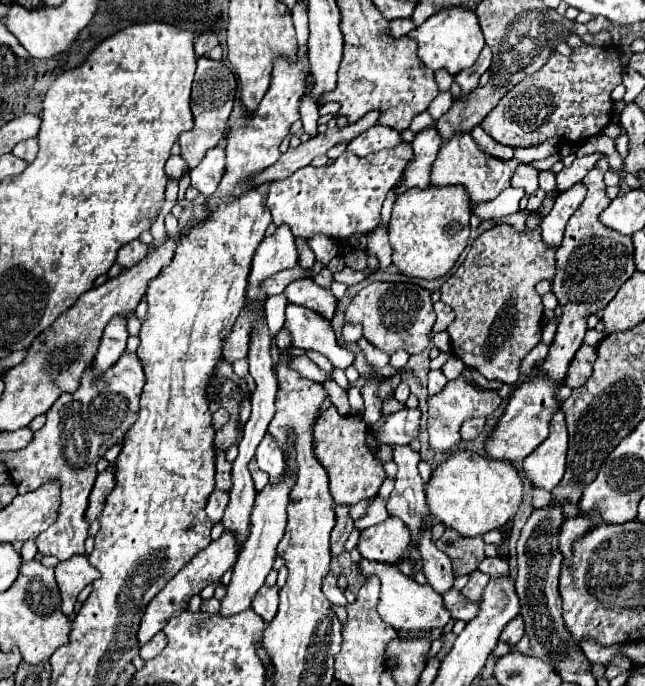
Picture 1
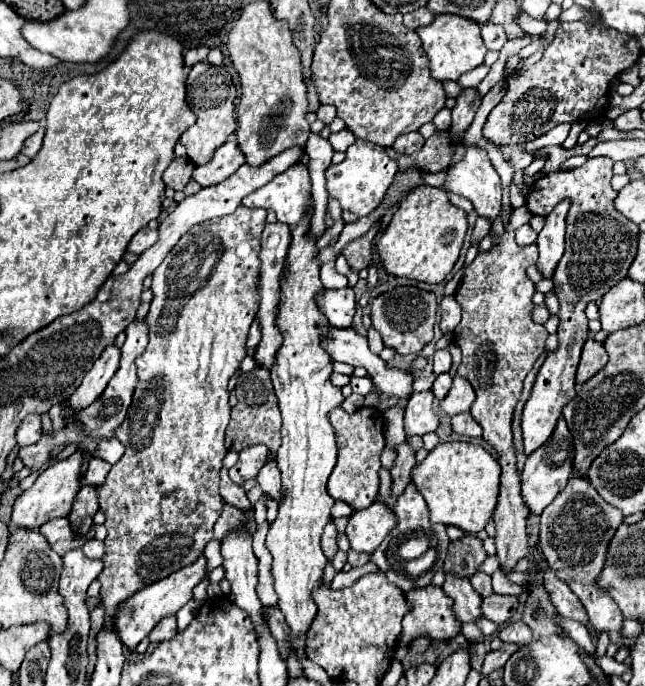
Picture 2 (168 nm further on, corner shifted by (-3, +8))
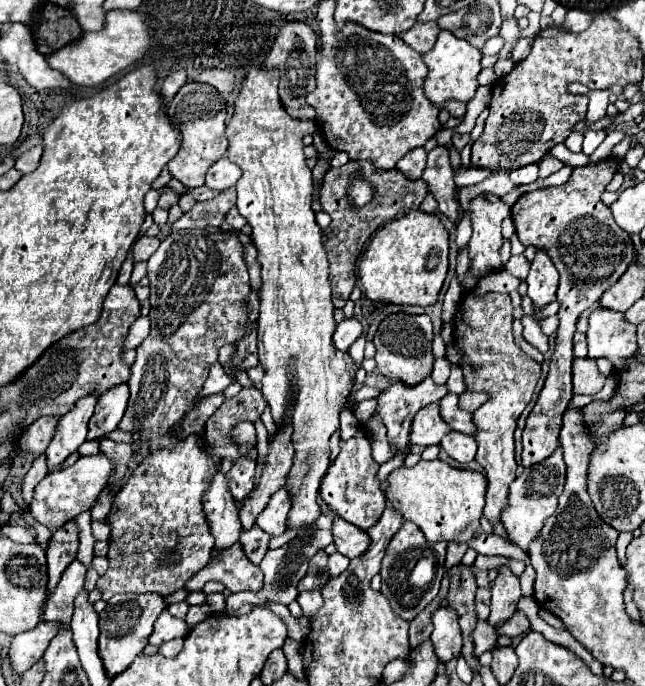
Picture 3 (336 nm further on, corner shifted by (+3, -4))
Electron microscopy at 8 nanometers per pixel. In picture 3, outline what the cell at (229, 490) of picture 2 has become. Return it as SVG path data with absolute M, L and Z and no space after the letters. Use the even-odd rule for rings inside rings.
M253 526L251 530L243 530L241 538L239 538L247 558L253 564L259 564L259 560L263 560L263 556L269 550L269 540L271 540L271 536L267 532L263 532L259 526Z

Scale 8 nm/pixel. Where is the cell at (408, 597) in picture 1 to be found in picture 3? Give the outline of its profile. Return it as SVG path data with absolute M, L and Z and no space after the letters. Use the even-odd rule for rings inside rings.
M441 606L433 614L433 636L431 642L435 646L435 654L441 662L449 662L461 656L461 628L457 622L457 612L453 608Z

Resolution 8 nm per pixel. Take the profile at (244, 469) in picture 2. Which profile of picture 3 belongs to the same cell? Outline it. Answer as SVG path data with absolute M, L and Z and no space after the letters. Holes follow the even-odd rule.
M239 458L231 470L227 472L227 480L229 480L229 490L233 494L235 500L243 500L251 490L253 490L253 482L255 482L255 460L249 458Z

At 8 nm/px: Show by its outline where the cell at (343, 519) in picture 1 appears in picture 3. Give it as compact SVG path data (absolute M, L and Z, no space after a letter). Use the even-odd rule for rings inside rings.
M319 550L311 562L309 562L309 570L305 574L305 578L299 582L299 592L303 590L317 590L317 588L323 588L329 574L327 574L327 554L323 550Z

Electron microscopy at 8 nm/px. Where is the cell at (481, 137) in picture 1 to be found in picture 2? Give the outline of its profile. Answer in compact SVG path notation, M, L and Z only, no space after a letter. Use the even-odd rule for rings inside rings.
M504 145L504 146L499 146L502 154L504 156L509 156L509 164L515 169L522 169L524 170L533 162L535 159L533 155L528 154L526 152L523 153L521 151L519 145Z

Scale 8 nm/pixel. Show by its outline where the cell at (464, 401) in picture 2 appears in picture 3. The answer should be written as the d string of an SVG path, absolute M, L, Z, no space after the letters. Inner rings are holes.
M463 392L459 396L459 408L467 410L467 412L475 412L479 406L483 406L489 400L487 394L483 392Z

